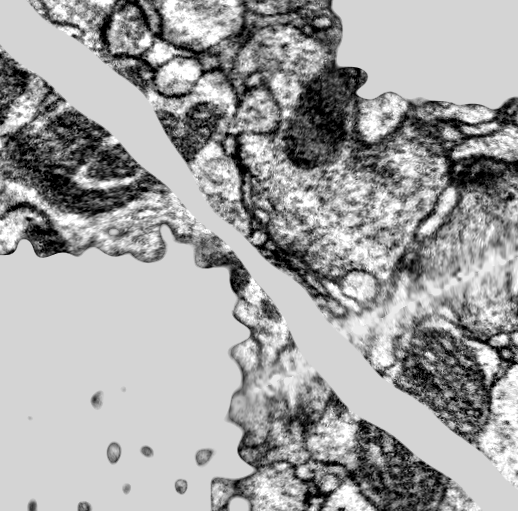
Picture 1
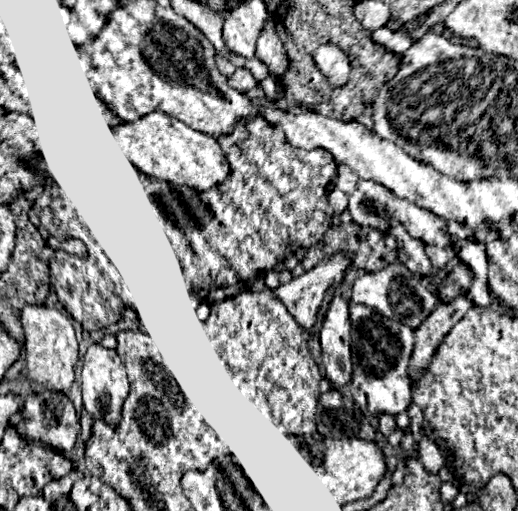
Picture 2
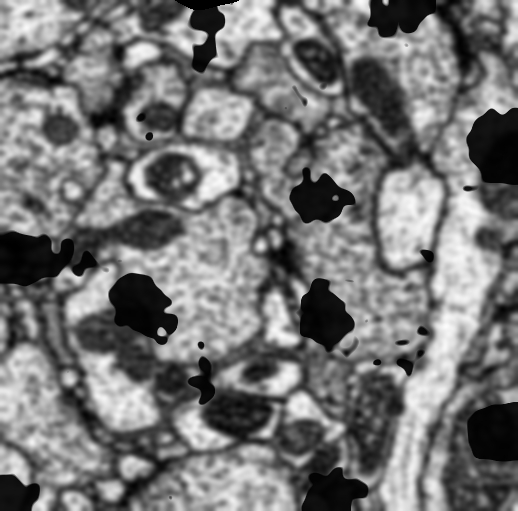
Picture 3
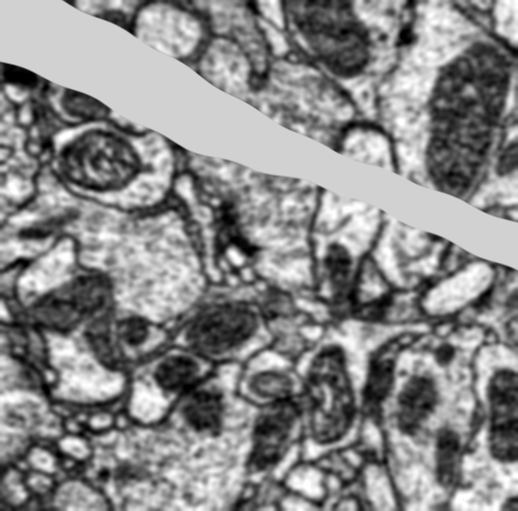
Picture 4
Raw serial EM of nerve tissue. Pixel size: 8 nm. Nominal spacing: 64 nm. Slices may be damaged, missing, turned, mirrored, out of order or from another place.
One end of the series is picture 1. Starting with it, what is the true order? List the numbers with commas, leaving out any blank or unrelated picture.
1, 2, 3, 4

